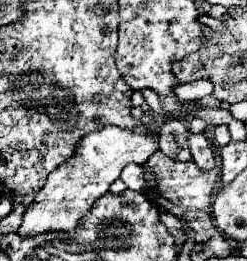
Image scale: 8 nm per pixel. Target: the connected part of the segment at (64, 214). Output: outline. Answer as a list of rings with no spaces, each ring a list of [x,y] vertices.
[[[145,122],[143,130],[127,130],[109,124],[103,130],[91,132],[85,138],[81,138],[75,154],[49,174],[45,186],[37,192],[33,204],[27,206],[19,234],[37,236],[39,232],[49,232],[49,230],[71,232],[71,228],[75,228],[79,218],[83,218],[89,212],[95,198],[107,194],[109,186],[119,178],[121,170],[129,162],[135,164],[147,162],[147,158],[159,148],[157,136],[159,136],[159,126],[155,126],[155,122]]]

